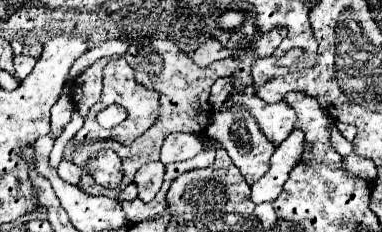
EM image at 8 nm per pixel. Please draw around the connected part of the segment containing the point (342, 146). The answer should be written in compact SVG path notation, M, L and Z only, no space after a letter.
M333 127L333 133L331 133L331 143L335 145L335 151L339 153L339 155L343 155L343 157L347 157L347 155L351 155L353 153L353 143L349 143L345 137L341 137L341 133Z

